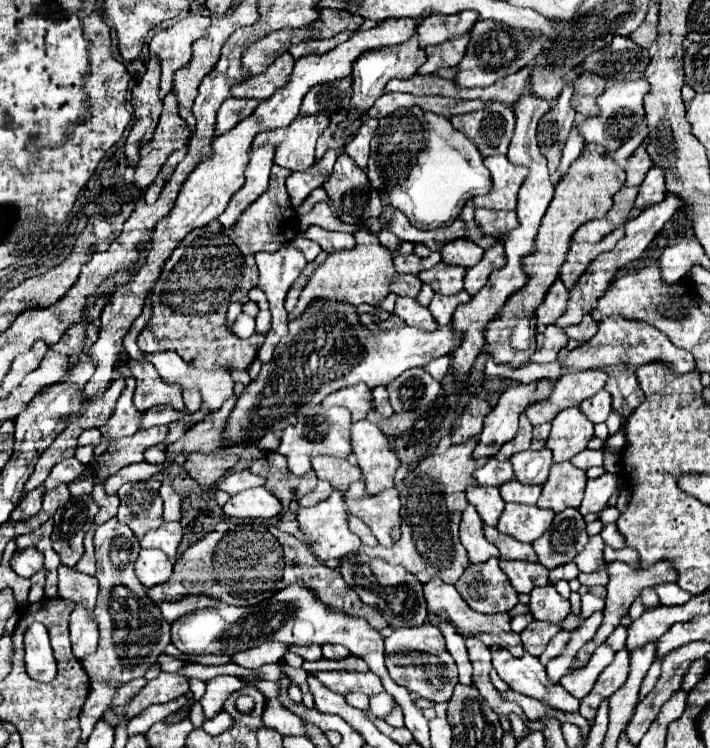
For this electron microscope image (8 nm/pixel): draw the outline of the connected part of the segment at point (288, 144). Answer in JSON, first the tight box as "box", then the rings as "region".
{"box":[252,114,330,172],"region":[[[326,114],[298,116],[288,128],[276,128],[262,132],[254,138],[252,148],[270,144],[274,146],[274,164],[292,172],[308,170],[314,164],[314,146],[320,134],[328,128],[330,118]]]}

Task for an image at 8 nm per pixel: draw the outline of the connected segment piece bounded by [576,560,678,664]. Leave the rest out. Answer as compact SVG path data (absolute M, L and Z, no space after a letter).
M614 560L614 562L608 564L608 575L609 582L606 586L606 608L604 608L602 626L598 628L596 636L594 636L590 642L586 642L586 644L578 650L578 654L576 654L576 662L578 662L578 664L586 664L586 662L590 660L590 656L594 654L594 650L612 634L612 630L616 630L616 626L618 626L620 620L628 614L628 610L630 610L634 598L638 598L638 594L642 592L642 588L646 588L646 586L658 586L658 584L662 584L662 582L676 582L676 580L678 580L678 570L672 566L672 562L666 562L666 560L656 562L656 564L650 566L648 570L632 570L632 568L626 566L624 562Z

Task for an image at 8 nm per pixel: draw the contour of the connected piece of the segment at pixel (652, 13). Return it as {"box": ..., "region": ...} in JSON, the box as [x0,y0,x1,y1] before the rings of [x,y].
{"box":[630,4,658,48],"region":[[[652,4],[648,8],[648,14],[646,14],[644,22],[640,24],[640,28],[630,34],[630,40],[634,44],[638,44],[640,48],[650,48],[656,40],[656,26],[658,26],[658,6]]]}

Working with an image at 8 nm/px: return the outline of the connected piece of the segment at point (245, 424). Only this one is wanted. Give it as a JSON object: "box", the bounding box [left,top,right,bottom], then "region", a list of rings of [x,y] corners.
{"box":[222,300,460,448],"region":[[[316,300],[302,312],[302,316],[290,322],[288,334],[274,348],[272,362],[262,364],[256,380],[252,380],[240,394],[226,420],[222,448],[258,442],[266,432],[282,432],[286,426],[296,424],[296,414],[302,406],[316,406],[328,394],[346,386],[358,382],[364,382],[370,388],[378,384],[386,386],[404,370],[414,366],[422,368],[434,358],[450,354],[456,350],[458,340],[460,338],[452,334],[450,326],[434,332],[410,326],[372,332],[360,324],[356,308],[348,302]]]}

